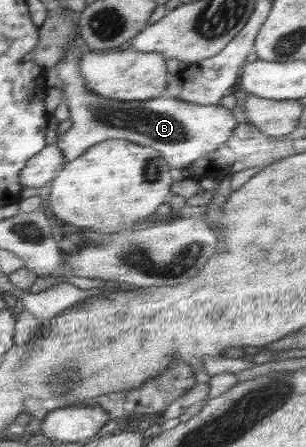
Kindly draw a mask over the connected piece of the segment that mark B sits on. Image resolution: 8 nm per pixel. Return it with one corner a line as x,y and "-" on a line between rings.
79,35
75,45
65,49
63,57
55,64
57,85
61,86
64,103
69,109
71,127
57,135
57,147
63,151
65,162
81,156
91,145
105,140
125,139
141,146
154,148
171,168
184,169
197,158
207,157
231,137
238,122
230,110
220,105
191,104
177,98
160,96
145,101
110,101
87,88
79,73

